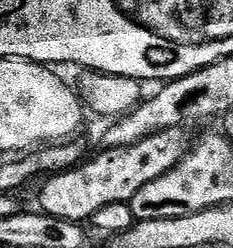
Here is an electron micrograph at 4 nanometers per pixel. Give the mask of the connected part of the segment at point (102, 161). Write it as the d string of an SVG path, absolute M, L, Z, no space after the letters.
M181 128L156 132L153 136L143 138L143 142L135 142L135 146L110 148L102 151L102 156L95 157L93 161L90 159L78 167L70 168L68 172L50 175L41 188L40 211L55 218L89 222L96 212L112 204L124 205L135 194L139 194L143 186L155 182L185 159L191 148L191 140L183 133Z

